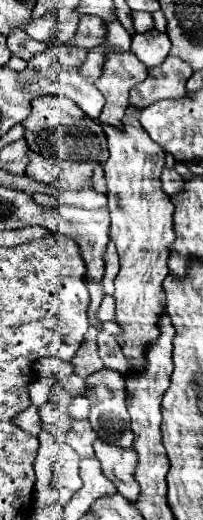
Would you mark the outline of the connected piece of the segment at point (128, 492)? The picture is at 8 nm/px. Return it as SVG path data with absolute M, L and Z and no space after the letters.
M102 441L94 443L94 451L96 451L98 461L104 467L104 473L116 481L118 493L122 493L126 499L136 503L140 495L140 483L134 477L134 471L138 467L136 451L112 447Z

